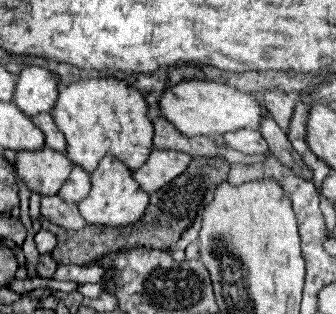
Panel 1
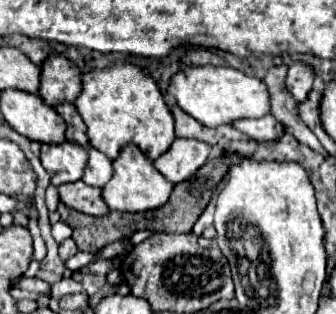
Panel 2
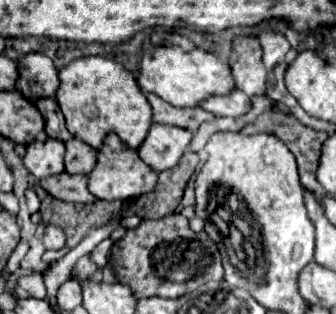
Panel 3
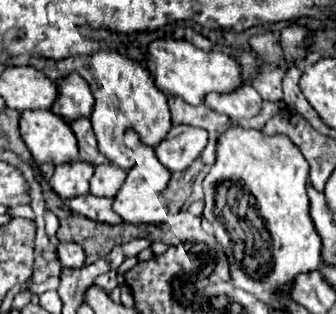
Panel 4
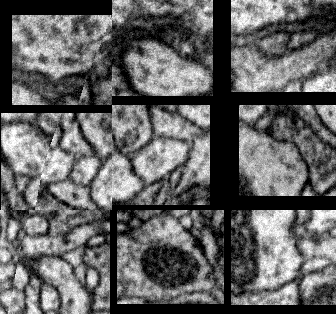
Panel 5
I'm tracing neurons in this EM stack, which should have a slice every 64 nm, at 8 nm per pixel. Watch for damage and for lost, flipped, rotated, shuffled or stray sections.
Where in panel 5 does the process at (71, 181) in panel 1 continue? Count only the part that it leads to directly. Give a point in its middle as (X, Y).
(86, 169)

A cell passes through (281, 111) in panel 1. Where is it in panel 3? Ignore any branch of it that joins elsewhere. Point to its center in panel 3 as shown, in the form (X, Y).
(276, 47)

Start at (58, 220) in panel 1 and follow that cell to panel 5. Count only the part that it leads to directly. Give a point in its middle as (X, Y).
(79, 197)

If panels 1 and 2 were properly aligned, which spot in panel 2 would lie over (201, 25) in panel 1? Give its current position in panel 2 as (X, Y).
(222, 14)

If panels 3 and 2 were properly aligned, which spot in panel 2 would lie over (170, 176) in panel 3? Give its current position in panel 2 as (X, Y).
(188, 190)

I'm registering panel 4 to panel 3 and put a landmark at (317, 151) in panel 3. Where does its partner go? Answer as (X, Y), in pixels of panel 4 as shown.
(331, 161)

